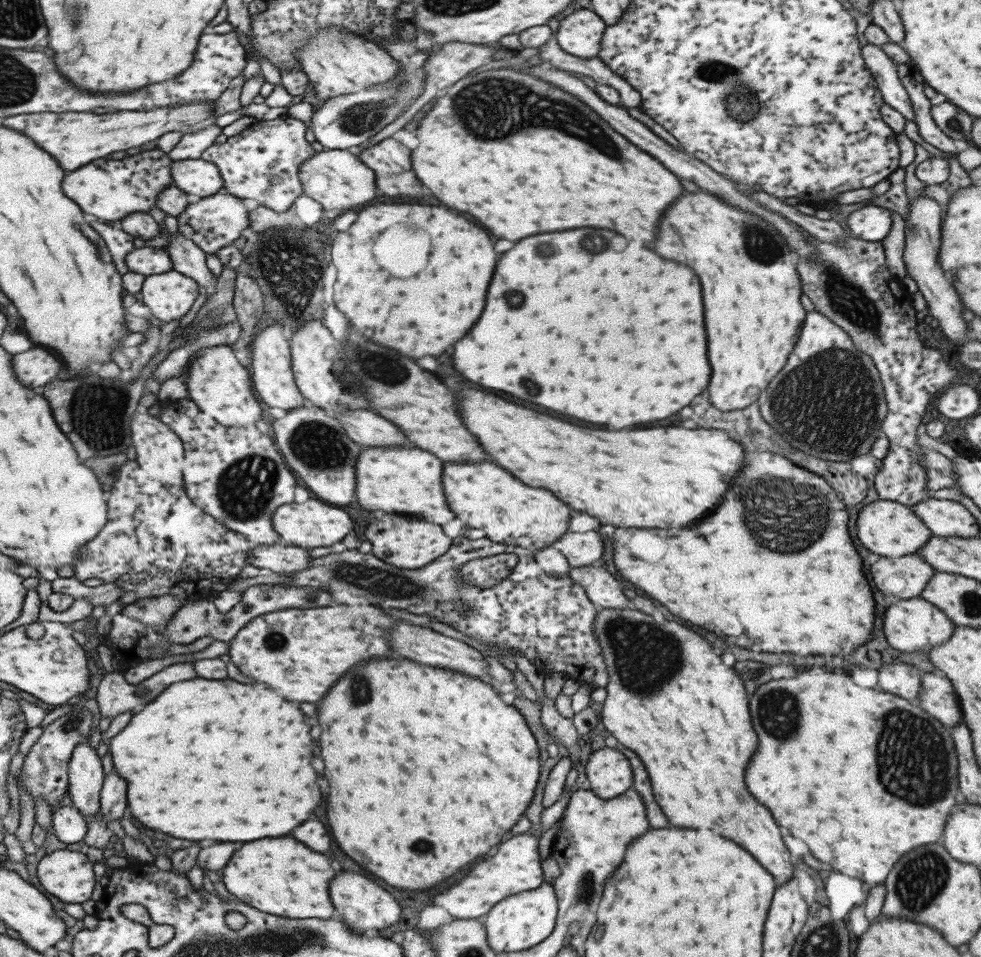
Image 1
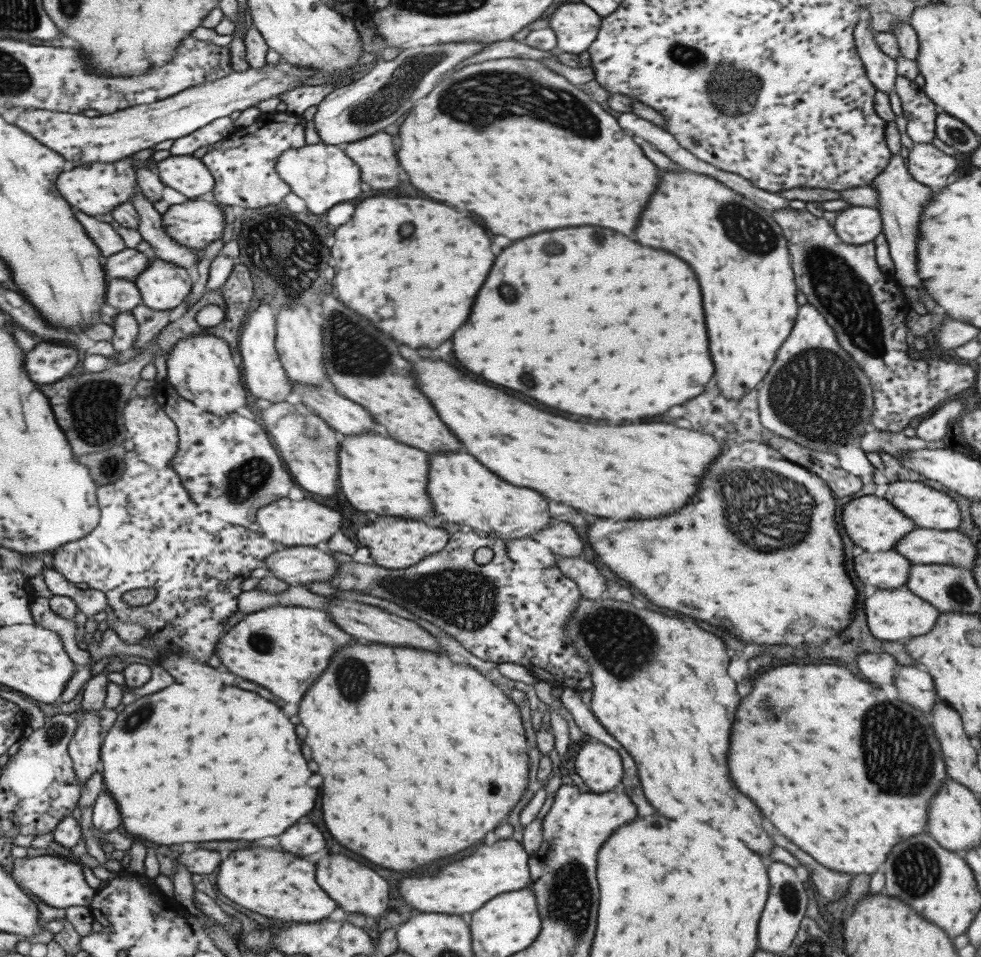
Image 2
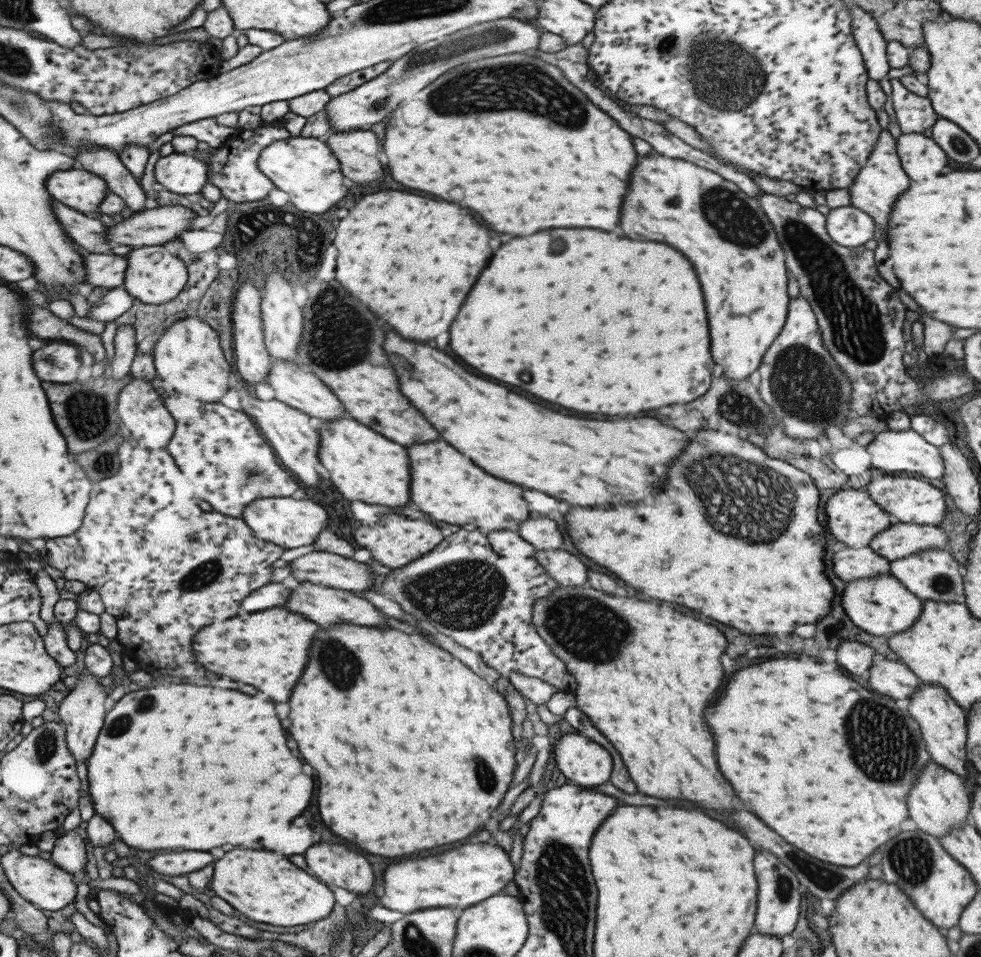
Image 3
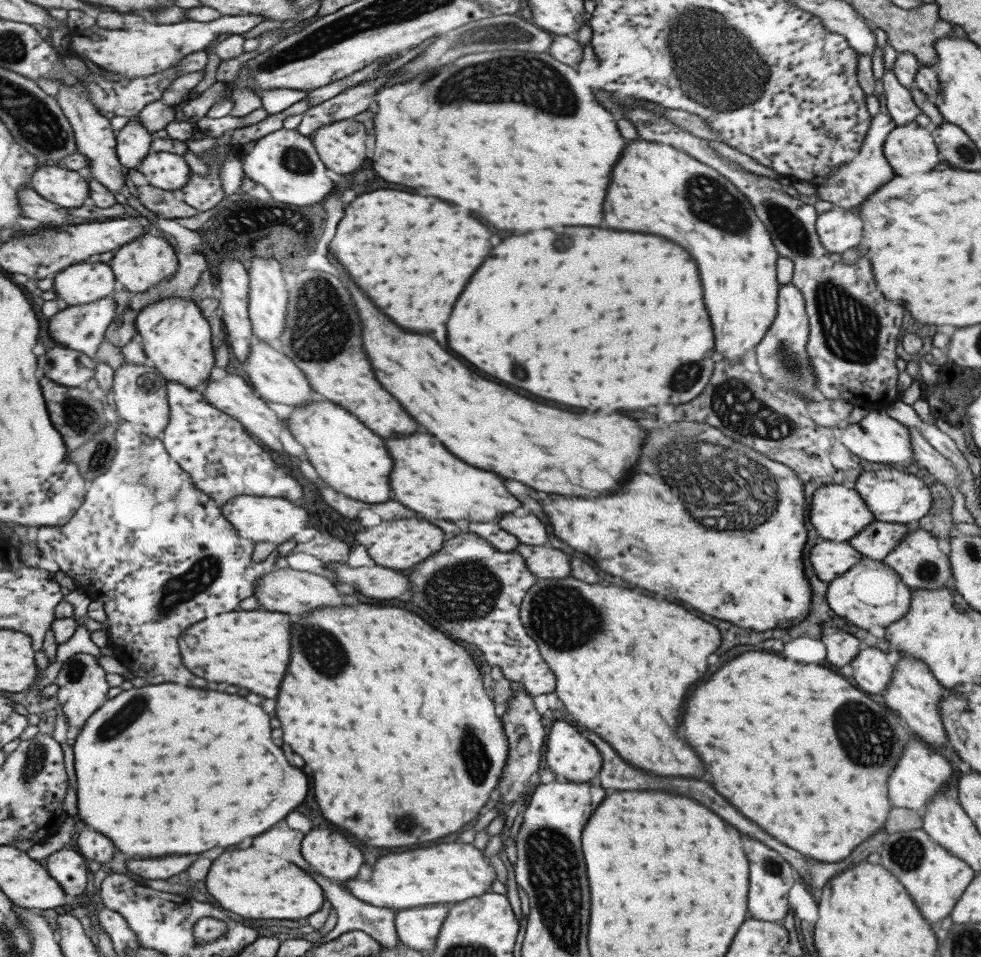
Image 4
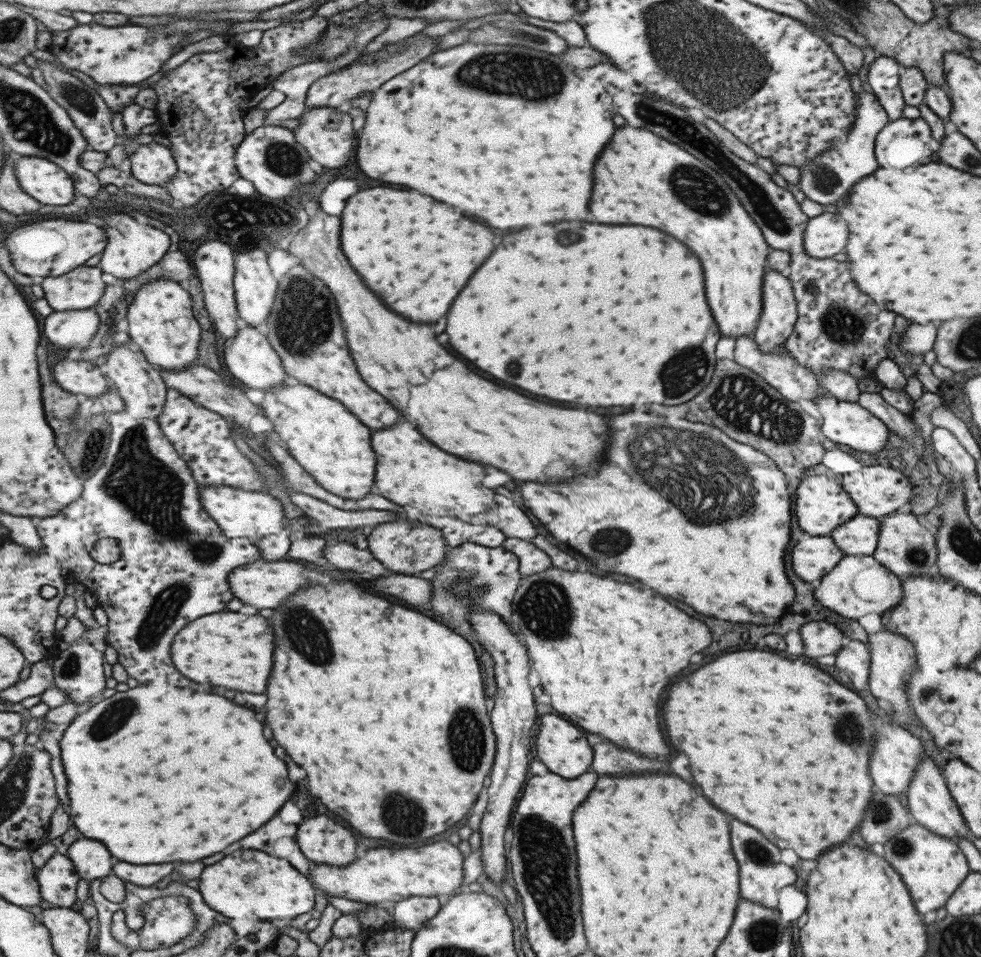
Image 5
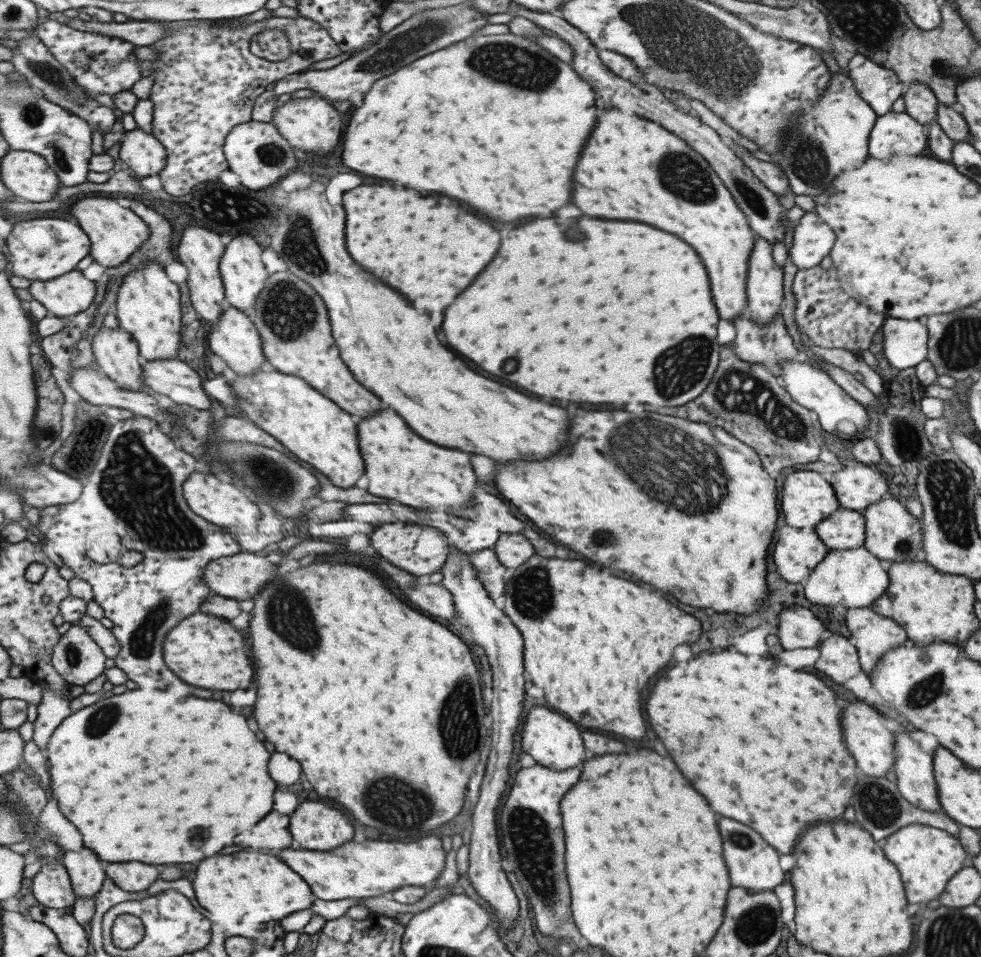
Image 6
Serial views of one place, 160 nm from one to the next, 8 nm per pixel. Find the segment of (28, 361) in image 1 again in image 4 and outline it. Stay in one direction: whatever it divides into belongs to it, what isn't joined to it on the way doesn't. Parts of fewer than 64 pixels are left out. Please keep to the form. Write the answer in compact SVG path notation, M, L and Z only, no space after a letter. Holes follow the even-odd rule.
M55 346L39 357L41 375L69 388L84 387L96 375L95 358L84 352Z

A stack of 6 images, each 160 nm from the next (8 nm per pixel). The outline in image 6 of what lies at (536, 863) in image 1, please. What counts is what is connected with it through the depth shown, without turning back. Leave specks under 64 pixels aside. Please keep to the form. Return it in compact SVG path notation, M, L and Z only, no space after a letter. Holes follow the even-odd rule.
M425 836L413 842L383 842L383 840L363 840L363 842L345 842L329 852L315 852L315 850L279 850L279 856L301 876L309 882L312 891L319 899L341 900L344 898L369 898L386 896L391 891L403 886L417 886L427 888L443 870L445 851L441 849L441 840L433 836Z

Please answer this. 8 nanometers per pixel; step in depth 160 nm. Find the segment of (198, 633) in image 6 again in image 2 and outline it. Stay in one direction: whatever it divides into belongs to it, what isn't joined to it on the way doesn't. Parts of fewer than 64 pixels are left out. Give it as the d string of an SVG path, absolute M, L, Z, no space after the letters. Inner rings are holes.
M275 606L249 613L219 640L215 654L231 672L265 686L289 704L297 704L329 666L333 652L353 642L331 618L326 610L301 606Z

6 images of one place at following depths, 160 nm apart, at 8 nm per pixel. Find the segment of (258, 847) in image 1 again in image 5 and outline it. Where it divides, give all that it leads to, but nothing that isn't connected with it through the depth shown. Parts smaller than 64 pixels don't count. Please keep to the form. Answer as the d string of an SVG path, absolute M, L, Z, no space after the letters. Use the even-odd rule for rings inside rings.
M237 850L221 862L207 866L201 874L201 894L205 896L205 902L229 920L251 916L261 920L291 920L314 909L318 892L308 876L303 876L287 860L259 850Z

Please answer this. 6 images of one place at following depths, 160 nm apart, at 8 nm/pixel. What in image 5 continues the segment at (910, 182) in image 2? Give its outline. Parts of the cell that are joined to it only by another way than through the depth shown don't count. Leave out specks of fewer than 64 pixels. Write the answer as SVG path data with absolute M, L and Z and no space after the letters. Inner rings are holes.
M854 91L854 100L856 100L856 105L854 106L853 126L848 135L844 136L839 149L826 148L816 156L816 159L811 159L798 168L798 187L805 195L805 199L821 205L835 204L839 199L844 198L852 184L861 180L863 176L871 174L877 168L874 140L877 132L889 122L888 116L874 95L870 93Z

